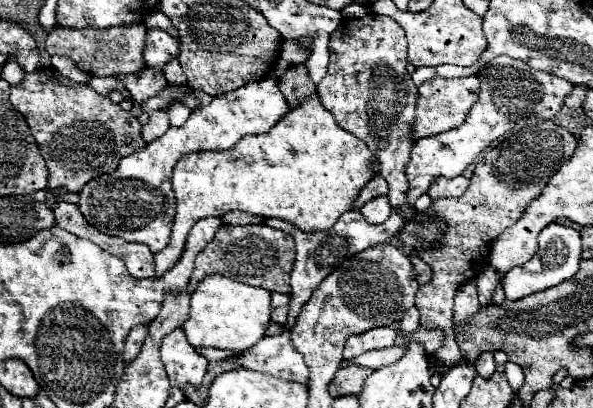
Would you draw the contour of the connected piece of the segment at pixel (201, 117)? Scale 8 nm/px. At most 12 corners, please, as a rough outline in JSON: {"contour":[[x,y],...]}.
{"contour":[[274,78],[214,96],[80,190],[102,234],[154,254],[174,224],[172,168],[290,112]]}

